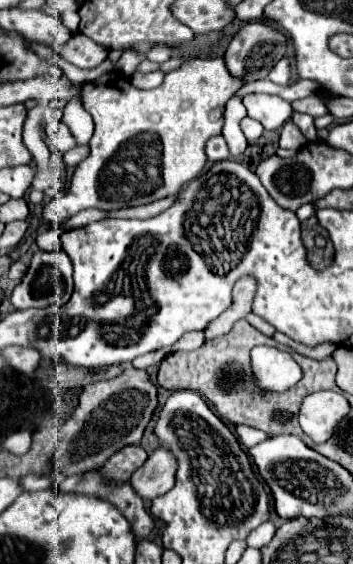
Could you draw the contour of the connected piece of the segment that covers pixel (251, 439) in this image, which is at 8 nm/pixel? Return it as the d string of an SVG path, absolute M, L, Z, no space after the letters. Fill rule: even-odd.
M239 425L237 429L235 429L235 435L237 435L237 439L239 439L239 443L243 445L243 447L255 447L255 445L259 445L259 443L263 443L265 439L267 439L267 433L263 433L263 431L259 431L259 429L255 429L255 427L245 427L245 425Z

